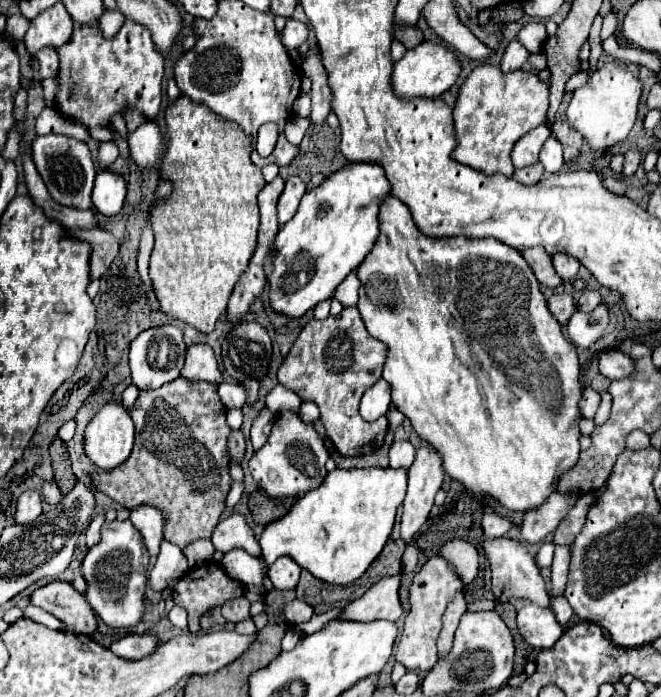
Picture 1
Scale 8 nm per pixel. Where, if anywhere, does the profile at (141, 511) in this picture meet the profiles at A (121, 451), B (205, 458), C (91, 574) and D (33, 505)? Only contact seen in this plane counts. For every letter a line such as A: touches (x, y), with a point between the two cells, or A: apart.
A: apart
B: touches (159, 508)
C: touches (141, 536)
D: apart

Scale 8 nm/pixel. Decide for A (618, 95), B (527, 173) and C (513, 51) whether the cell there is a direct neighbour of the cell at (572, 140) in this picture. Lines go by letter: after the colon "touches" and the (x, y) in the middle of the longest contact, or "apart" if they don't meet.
A: touches (573, 128)
B: apart
C: apart

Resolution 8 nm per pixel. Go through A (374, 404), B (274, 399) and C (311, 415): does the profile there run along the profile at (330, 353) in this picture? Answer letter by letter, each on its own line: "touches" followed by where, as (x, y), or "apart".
A: touches (361, 399)
B: touches (292, 390)
C: touches (316, 405)

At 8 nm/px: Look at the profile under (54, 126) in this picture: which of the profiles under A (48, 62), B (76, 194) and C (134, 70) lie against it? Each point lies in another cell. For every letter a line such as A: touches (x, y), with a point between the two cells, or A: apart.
A: apart
B: touches (62, 134)
C: touches (70, 120)

